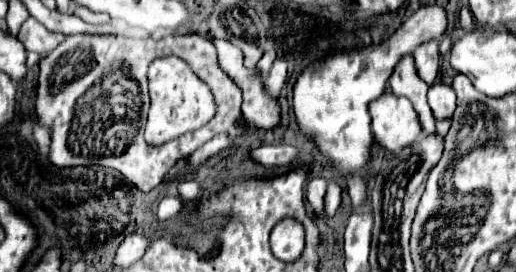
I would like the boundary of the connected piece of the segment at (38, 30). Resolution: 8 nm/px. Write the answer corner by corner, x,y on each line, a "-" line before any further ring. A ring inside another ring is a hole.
28,17
22,23
22,29
18,33
18,41
28,49
28,51
36,51
36,53
48,53
52,51
60,41
64,39
64,35
60,33
52,33
46,27
42,27
36,19

